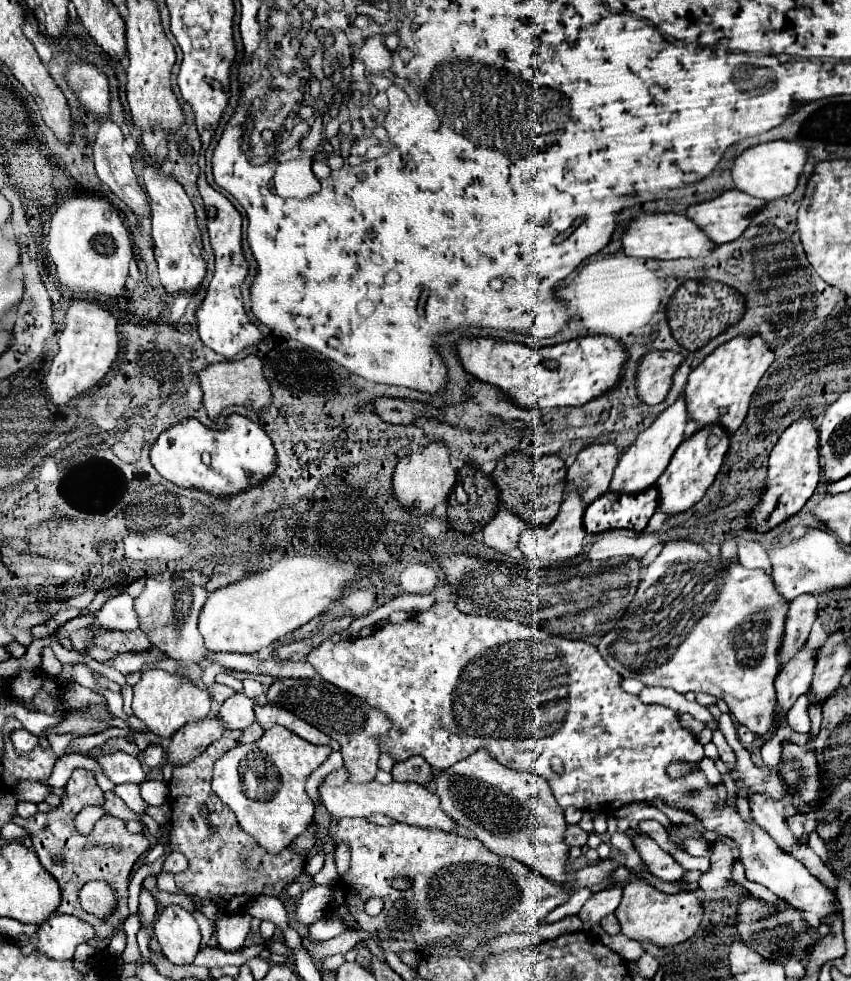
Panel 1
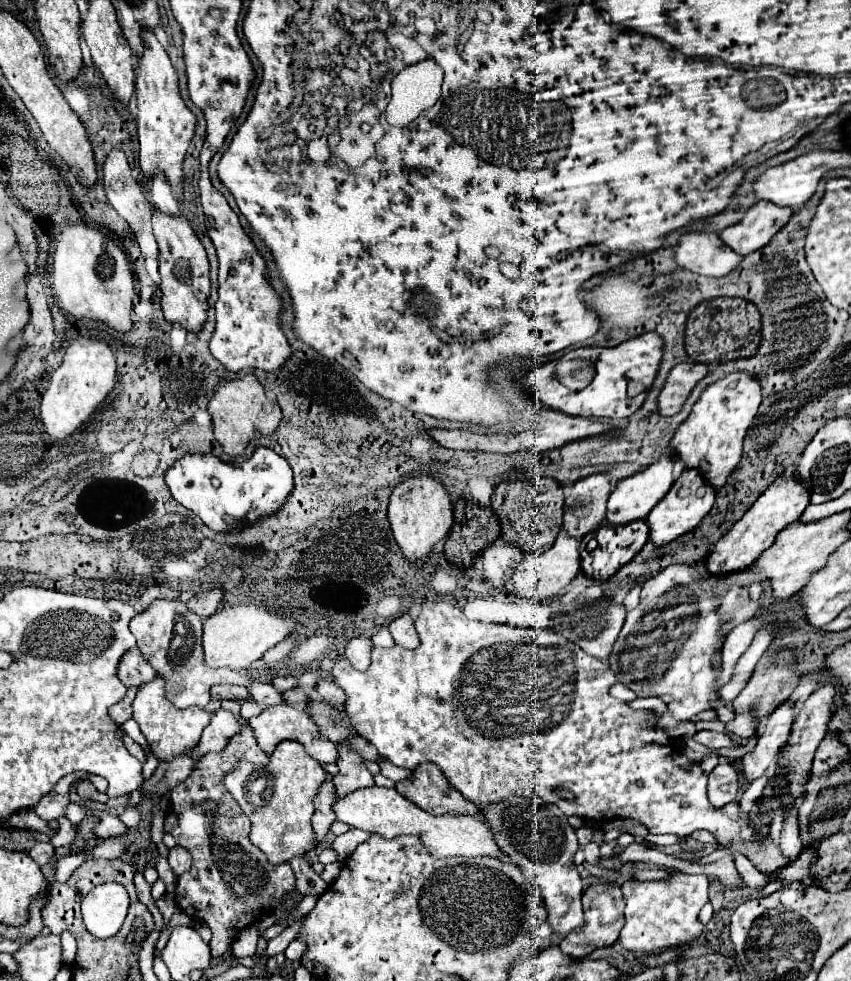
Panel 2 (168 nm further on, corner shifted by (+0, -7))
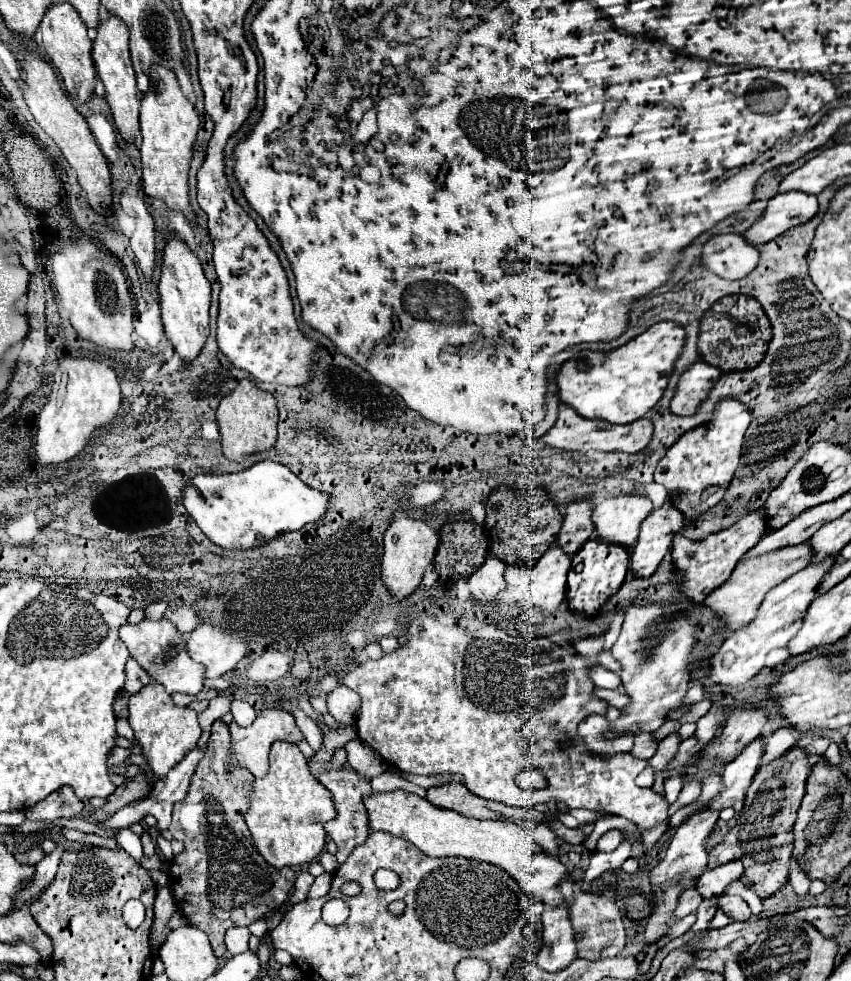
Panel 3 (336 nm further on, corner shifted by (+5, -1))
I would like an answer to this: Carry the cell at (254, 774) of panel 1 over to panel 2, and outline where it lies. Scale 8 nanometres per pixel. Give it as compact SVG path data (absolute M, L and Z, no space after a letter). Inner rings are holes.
M281 742L265 768L241 762L237 770L225 776L223 784L251 820L251 842L259 846L271 864L283 864L317 846L311 828L313 798L325 782L327 772L313 760L299 742Z

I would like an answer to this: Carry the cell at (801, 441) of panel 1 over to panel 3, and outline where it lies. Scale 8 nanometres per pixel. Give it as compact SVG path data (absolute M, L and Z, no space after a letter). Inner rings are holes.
M760 508L760 510L748 512L730 528L720 530L716 534L710 534L708 538L704 538L700 542L692 542L684 536L676 536L672 558L674 558L674 566L684 572L682 580L684 580L686 596L694 602L704 602L704 598L712 590L716 590L722 582L728 580L728 576L732 574L738 560L742 560L742 556L750 548L754 548L758 544L758 540L762 540L766 530L768 530L768 524L766 524L766 516L764 516L764 508Z

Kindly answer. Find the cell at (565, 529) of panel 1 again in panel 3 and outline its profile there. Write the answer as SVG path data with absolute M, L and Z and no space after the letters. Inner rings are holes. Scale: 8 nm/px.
M552 544L532 568L524 568L518 564L508 566L504 572L506 588L502 590L502 594L498 594L496 602L500 606L520 604L520 608L524 612L530 612L530 614L518 616L518 620L522 620L526 624L534 624L538 618L542 618L542 614L552 614L566 596L566 576L570 570L570 560L572 560L572 556L566 554L560 544Z

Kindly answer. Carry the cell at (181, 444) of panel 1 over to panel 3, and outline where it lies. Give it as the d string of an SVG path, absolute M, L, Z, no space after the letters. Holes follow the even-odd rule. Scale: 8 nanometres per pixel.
M260 460L232 474L194 474L182 488L182 504L200 530L222 548L252 548L282 532L300 530L326 510L328 494L312 490L288 466Z

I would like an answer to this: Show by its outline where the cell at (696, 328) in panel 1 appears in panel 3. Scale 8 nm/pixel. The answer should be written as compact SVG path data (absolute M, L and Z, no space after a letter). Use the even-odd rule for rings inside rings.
M734 294L720 298L700 320L698 354L704 362L720 368L722 372L754 368L762 360L768 342L770 342L770 322L762 306L750 296Z

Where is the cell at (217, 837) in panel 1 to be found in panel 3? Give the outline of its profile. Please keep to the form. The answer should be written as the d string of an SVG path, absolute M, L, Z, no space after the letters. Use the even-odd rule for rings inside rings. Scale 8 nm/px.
M216 720L212 724L212 734L208 740L208 752L200 760L190 792L184 802L178 802L172 810L172 824L170 832L174 840L184 842L184 852L172 860L170 866L170 890L174 894L178 910L188 918L190 926L200 928L210 936L210 944L214 954L220 958L226 954L226 944L224 944L224 934L232 926L250 926L254 920L270 914L272 910L280 910L294 884L294 870L292 868L272 868L266 864L266 860L260 856L256 850L252 836L248 832L248 826L244 822L244 812L248 808L248 790L252 786L252 772L248 768L240 768L234 762L234 750L232 750L232 740L230 740L230 728L222 720Z

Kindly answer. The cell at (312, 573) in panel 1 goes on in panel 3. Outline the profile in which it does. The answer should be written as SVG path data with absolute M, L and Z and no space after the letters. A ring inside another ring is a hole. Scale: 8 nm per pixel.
M212 622L198 624L188 638L188 652L192 660L206 666L206 678L218 678L234 670L248 650L248 640Z

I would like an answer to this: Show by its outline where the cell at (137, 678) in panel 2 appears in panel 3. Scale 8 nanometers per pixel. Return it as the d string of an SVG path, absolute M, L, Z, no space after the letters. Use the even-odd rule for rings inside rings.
M128 658L128 662L126 662L126 686L124 686L124 690L128 694L132 694L132 692L142 690L142 686L146 686L148 682L150 682L150 676L146 674L146 670L142 666L138 666L134 658Z

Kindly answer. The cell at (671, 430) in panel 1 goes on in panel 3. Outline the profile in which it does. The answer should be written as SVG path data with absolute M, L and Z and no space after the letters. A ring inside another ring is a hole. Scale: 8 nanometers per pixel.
M630 492L596 502L592 522L596 526L598 538L604 538L614 544L624 544L626 548L630 548L638 538L640 522L650 514L650 510L650 498Z

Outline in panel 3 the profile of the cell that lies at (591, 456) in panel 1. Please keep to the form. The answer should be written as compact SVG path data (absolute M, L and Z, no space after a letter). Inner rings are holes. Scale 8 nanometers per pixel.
M584 496L580 500L566 504L566 516L562 530L558 532L556 542L566 548L568 554L574 554L588 538L594 538L594 524L592 524L592 498Z

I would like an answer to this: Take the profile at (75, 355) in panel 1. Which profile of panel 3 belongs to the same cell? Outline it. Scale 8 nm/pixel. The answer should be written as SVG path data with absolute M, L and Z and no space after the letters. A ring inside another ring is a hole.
M64 358L54 374L52 394L38 414L36 458L42 464L60 464L74 458L90 440L92 432L108 424L120 408L118 376L104 360Z

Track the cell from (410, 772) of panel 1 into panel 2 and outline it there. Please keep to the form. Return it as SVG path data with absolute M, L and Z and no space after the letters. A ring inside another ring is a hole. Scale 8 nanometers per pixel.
M425 762L415 768L413 778L397 782L395 788L399 794L403 794L429 814L481 814L481 808L463 798L463 794L459 794L459 790L455 790L447 782L439 766L431 762Z

